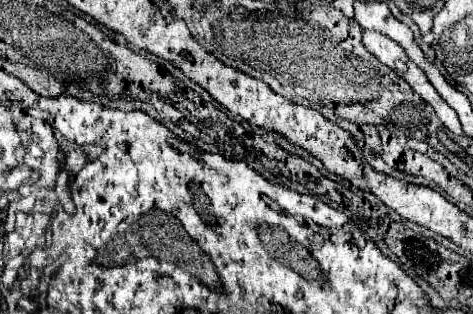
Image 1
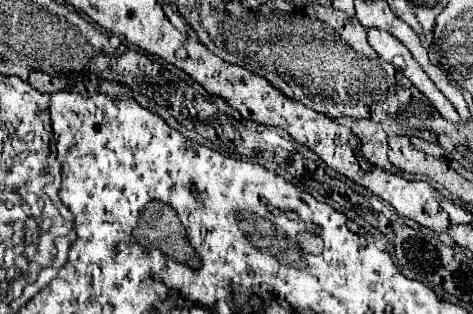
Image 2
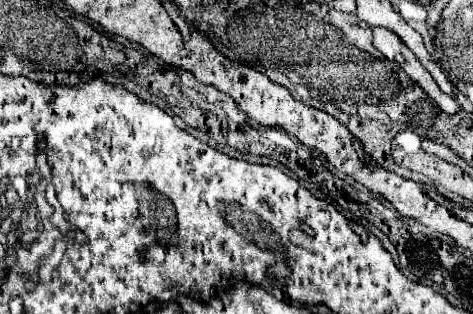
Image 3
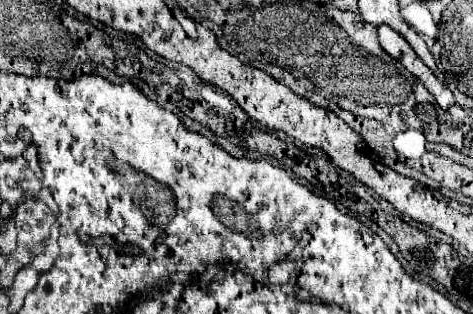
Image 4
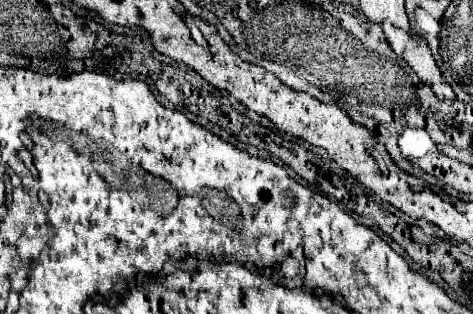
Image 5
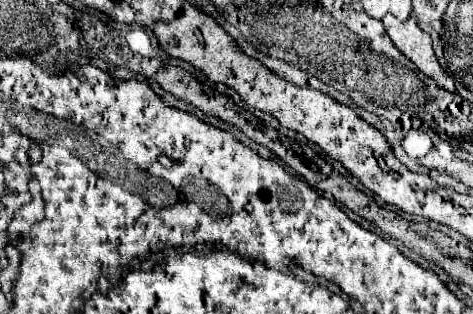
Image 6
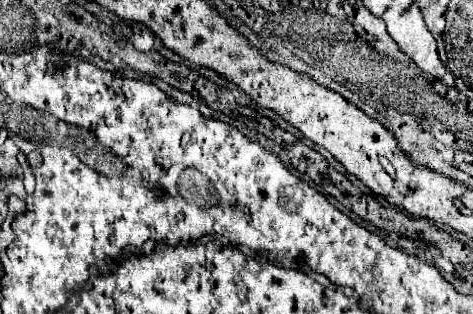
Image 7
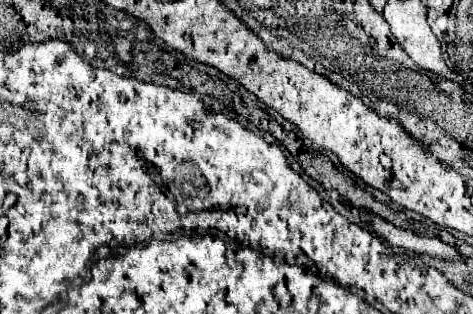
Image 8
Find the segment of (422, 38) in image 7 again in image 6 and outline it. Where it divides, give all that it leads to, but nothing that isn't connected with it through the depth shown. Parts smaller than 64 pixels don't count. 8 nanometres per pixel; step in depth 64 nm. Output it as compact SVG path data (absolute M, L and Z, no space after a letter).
M384 16L382 20L386 34L390 36L390 40L394 42L394 46L416 64L416 68L426 74L428 78L432 78L436 82L438 88L446 90L446 92L456 92L452 78L440 68L438 58L434 56L432 50L432 40L428 34L424 34L418 24L416 18L410 16L408 22L398 24L398 20L394 16Z

